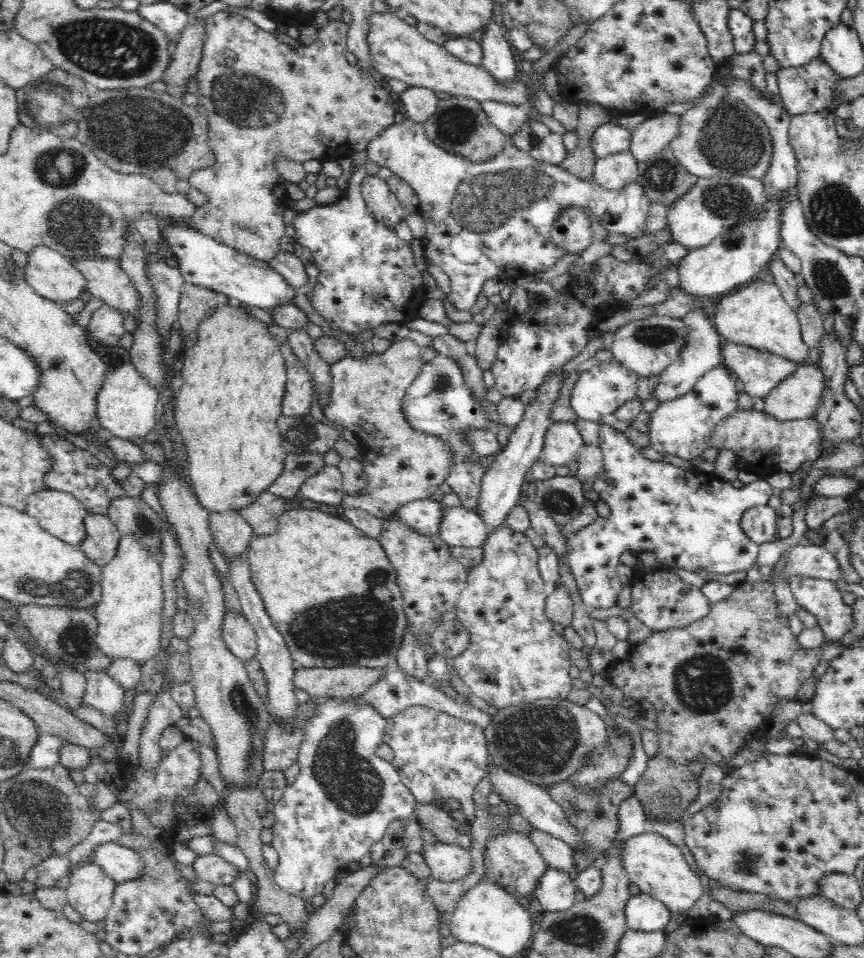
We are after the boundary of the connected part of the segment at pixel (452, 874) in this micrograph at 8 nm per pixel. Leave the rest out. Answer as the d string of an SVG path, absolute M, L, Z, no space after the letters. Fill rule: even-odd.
M446 842L424 844L422 856L426 868L432 872L432 880L442 882L444 886L468 876L474 864L468 848L446 844Z

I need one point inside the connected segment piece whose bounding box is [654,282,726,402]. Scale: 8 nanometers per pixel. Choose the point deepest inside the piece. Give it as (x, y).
(702, 351)

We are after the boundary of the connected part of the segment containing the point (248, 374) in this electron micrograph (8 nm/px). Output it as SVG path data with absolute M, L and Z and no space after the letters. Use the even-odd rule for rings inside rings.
M236 302L228 304L228 306L220 306L212 316L208 316L200 326L198 326L198 342L194 348L186 348L184 354L184 362L182 362L182 370L180 370L180 394L176 398L176 408L174 408L174 418L176 418L176 430L184 442L184 450L186 450L186 458L188 458L188 478L192 484L192 490L200 502L200 506L214 514L222 514L222 512L238 512L244 508L250 508L264 492L268 492L270 486L274 486L274 482L284 474L286 462L288 462L288 452L282 446L282 436L278 430L278 418L282 416L282 402L284 402L284 392L286 392L286 364L284 364L284 356L282 356L282 348L276 344L276 340L270 336L266 324L256 322L254 318L246 316Z

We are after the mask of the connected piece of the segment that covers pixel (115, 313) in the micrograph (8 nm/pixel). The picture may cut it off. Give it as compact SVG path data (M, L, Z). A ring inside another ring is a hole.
M104 304L104 308L94 312L88 334L106 346L116 346L122 334L126 334L122 312Z

